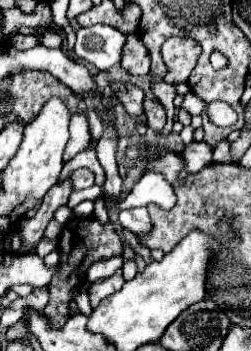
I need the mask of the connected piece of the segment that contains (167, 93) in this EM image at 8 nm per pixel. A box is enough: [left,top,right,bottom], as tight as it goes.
[152,81,176,133]

